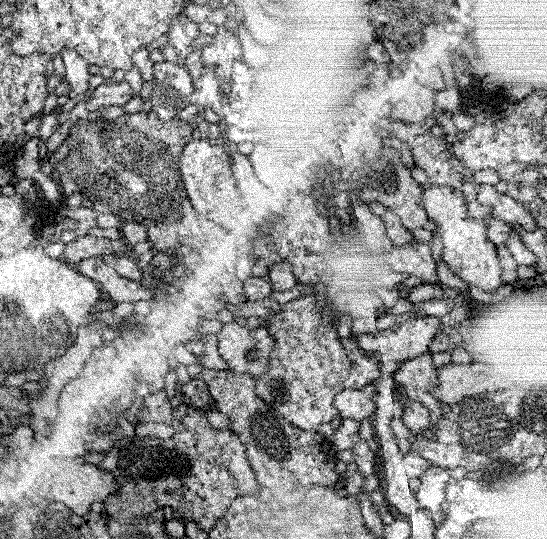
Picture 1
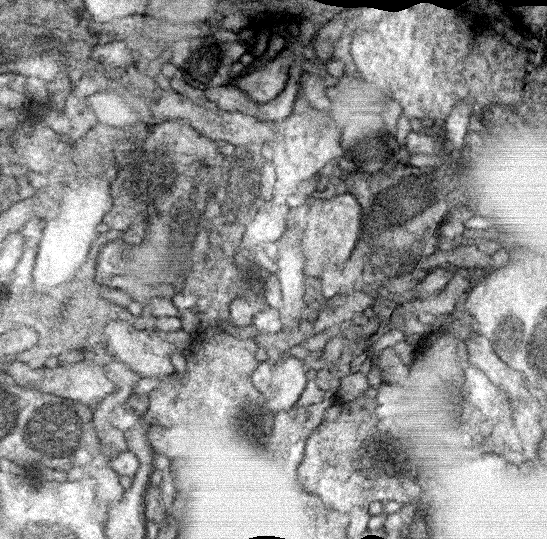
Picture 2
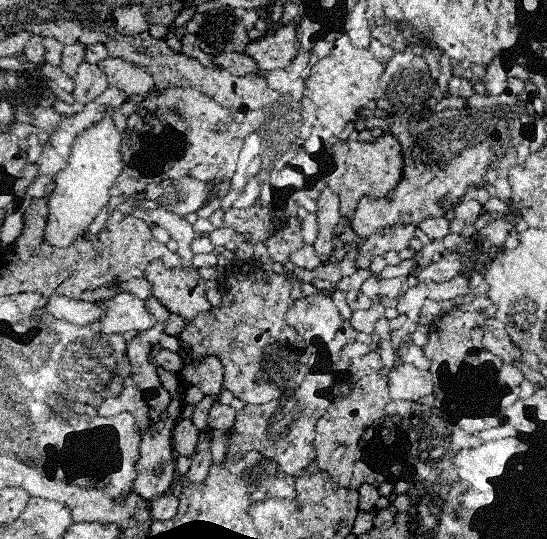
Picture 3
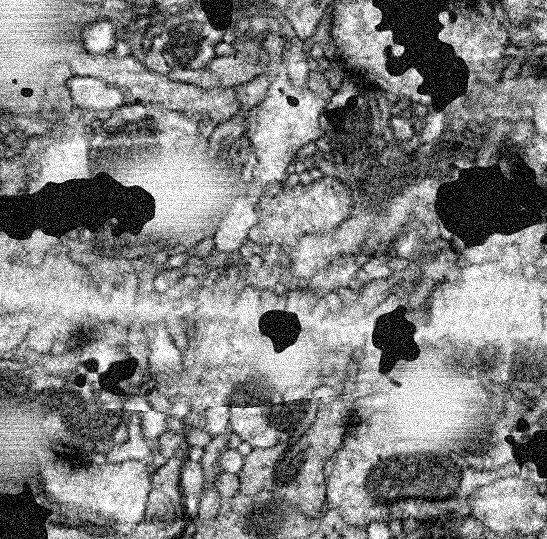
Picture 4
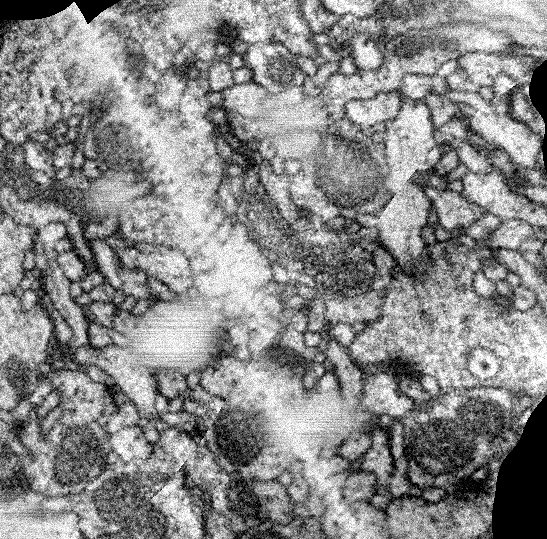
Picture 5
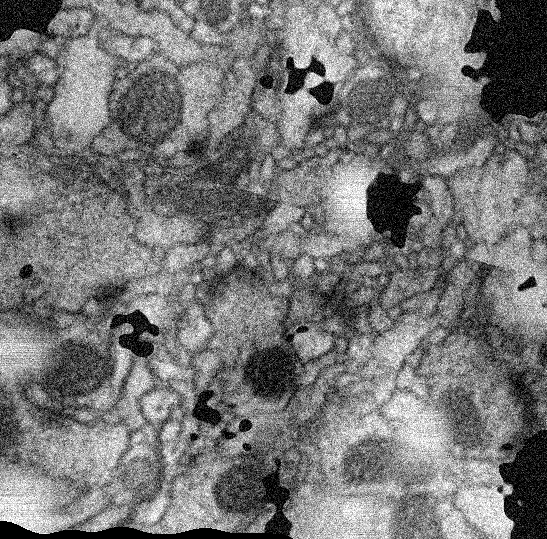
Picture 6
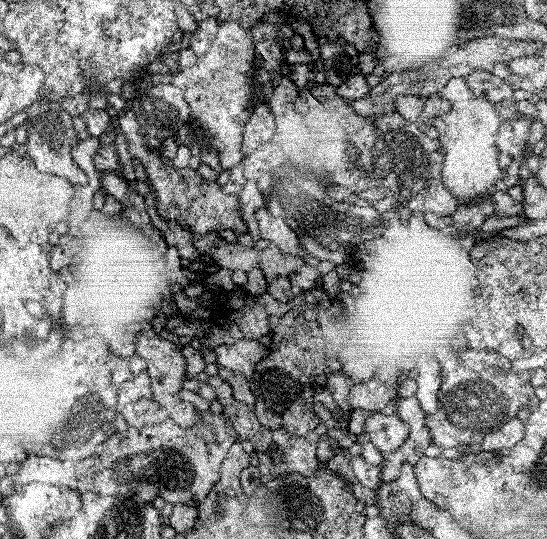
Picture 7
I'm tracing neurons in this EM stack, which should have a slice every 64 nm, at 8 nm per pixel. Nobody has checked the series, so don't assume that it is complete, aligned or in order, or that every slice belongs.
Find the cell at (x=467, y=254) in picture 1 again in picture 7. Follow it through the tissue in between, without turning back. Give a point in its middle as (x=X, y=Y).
(x=468, y=132)

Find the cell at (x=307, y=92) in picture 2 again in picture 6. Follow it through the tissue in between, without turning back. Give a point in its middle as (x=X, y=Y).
(x=331, y=23)

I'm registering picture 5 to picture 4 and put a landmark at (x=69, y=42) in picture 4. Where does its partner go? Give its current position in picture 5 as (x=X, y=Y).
(x=397, y=55)

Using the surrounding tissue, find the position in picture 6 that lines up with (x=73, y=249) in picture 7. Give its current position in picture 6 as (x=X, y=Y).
(x=440, y=240)

